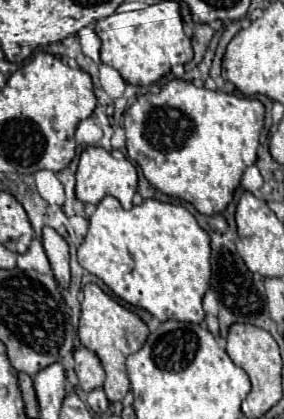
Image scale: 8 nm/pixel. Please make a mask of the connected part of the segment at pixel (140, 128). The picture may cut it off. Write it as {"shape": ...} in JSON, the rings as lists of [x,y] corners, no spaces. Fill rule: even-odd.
{"shape":[[[172,79],[160,93],[140,95],[124,113],[128,159],[138,163],[156,191],[188,201],[202,215],[216,215],[232,201],[242,173],[256,161],[264,105],[258,99],[208,91]]]}

